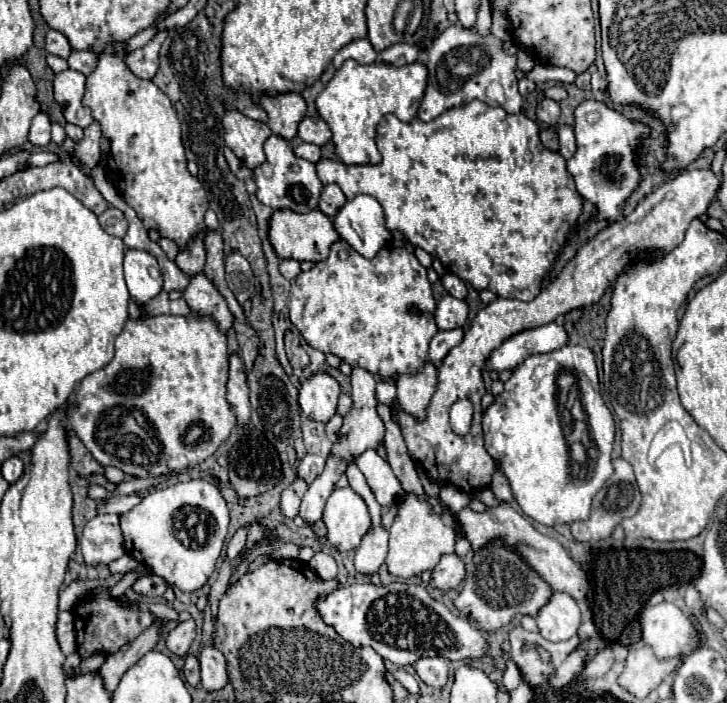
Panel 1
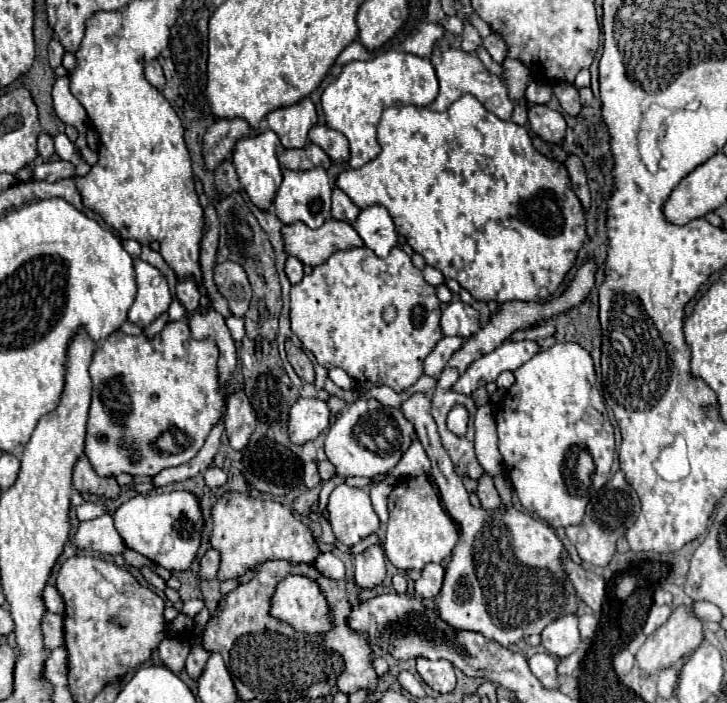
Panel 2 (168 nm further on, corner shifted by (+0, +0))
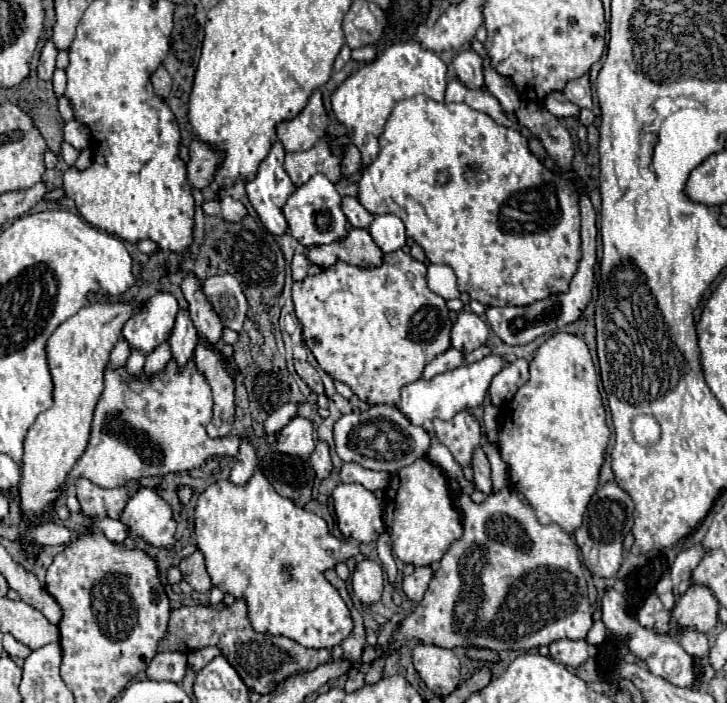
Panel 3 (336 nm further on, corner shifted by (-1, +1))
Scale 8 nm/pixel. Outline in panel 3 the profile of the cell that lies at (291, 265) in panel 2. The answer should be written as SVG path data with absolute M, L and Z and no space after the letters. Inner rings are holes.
M296 249L294 259L292 259L292 277L294 277L294 281L302 281L306 277L308 265L310 265L310 261L308 261L306 253L302 249Z

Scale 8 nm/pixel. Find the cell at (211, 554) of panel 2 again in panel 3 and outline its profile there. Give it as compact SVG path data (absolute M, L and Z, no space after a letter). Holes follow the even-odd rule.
M196 551L188 559L184 559L180 563L180 571L182 571L184 579L194 587L194 591L208 593L212 589L212 579L210 579L210 575L206 571L204 555L200 551Z

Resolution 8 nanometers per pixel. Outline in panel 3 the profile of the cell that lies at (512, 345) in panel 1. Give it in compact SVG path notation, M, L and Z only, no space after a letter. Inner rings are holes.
M488 355L478 363L472 363L470 367L458 367L456 371L448 371L442 375L436 375L430 381L414 381L402 387L400 391L400 401L398 401L398 409L412 421L412 425L426 425L428 421L432 421L434 417L442 419L442 421L450 421L458 411L462 409L472 409L482 405L490 381L496 373L500 373L504 367L504 359L502 357L494 357Z

